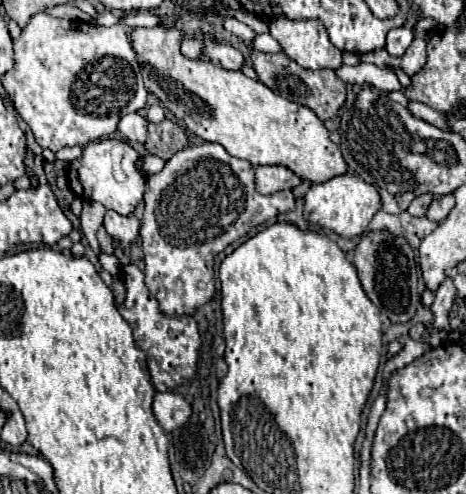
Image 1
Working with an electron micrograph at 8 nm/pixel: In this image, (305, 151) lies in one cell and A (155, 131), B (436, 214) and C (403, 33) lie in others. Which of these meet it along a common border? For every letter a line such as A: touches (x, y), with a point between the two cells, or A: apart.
A: touches (178, 122)
B: apart
C: apart

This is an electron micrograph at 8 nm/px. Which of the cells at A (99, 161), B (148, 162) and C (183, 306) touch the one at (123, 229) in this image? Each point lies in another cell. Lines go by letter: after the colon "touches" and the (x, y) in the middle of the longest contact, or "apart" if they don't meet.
A: touches (119, 213)
B: apart
C: touches (139, 229)

